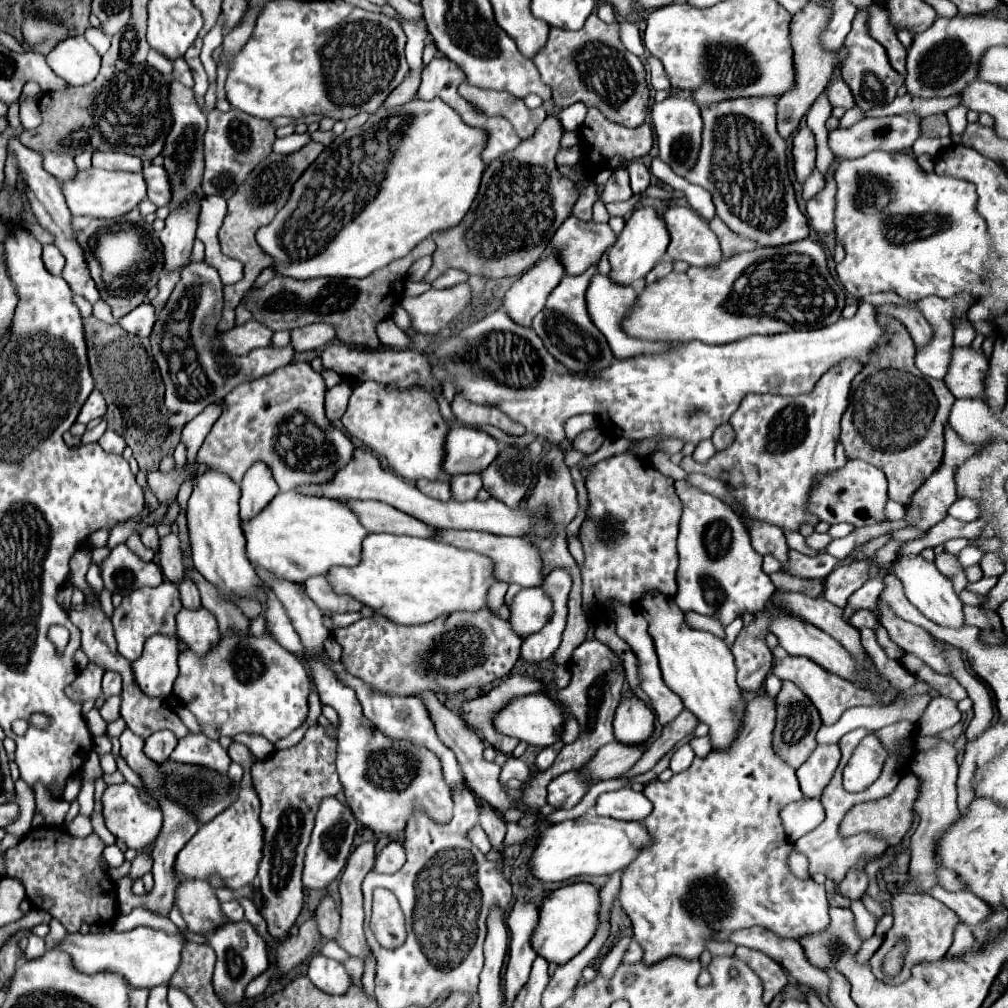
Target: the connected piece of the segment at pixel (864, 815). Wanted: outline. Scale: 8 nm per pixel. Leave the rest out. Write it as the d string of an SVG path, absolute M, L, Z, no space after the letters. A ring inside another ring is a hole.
M907 773L897 789L883 797L883 799L877 799L877 801L871 801L871 803L859 803L851 809L851 813L847 813L839 825L839 835L843 837L849 837L849 835L859 835L859 833L871 833L875 837L883 837L889 845L899 845L903 835L907 833L907 829L911 827L911 821L913 821L913 803L919 795L919 779L913 775L913 773Z

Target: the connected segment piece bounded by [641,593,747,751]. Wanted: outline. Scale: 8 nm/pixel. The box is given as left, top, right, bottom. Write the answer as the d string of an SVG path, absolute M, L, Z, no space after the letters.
M647 593L641 601L641 613L649 623L649 635L655 641L665 685L681 697L685 709L689 709L701 723L709 727L713 751L729 749L743 725L741 717L747 705L739 685L735 683L735 663L731 649L723 639L687 627L675 601L663 597L661 593Z

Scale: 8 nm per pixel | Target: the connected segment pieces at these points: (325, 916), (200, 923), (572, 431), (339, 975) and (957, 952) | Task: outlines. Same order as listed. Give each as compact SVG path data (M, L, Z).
M325 895L319 905L315 907L313 917L317 919L319 931L325 939L335 939L337 935L337 927L339 927L339 911L335 907L335 901L331 895Z
M181 879L175 893L175 905L181 911L187 929L193 933L205 933L225 923L215 891L205 881Z
M575 415L565 423L565 433L567 433L567 439L573 441L581 431L595 429L595 427L597 427L595 415Z
M315 955L309 963L309 979L315 987L329 995L343 995L351 985L351 975L339 961L327 959L323 955Z
M963 923L957 925L959 929L955 929L955 941L947 951L947 957L963 957L963 953L967 953L973 947L973 937L971 937L971 929Z

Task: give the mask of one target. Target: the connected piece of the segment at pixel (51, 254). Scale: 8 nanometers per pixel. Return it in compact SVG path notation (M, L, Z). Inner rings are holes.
M43 245L43 263L49 269L49 273L61 275L63 265L65 265L65 257L61 255L61 251L55 245Z

